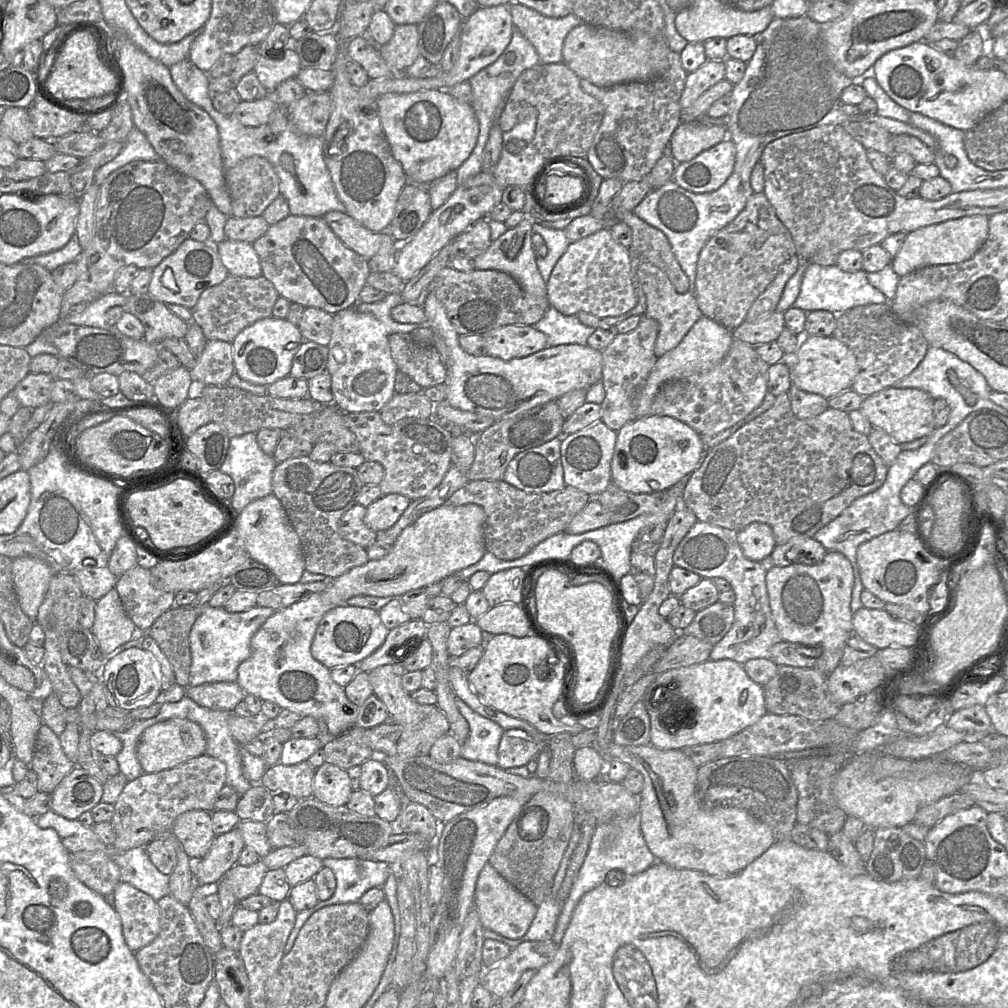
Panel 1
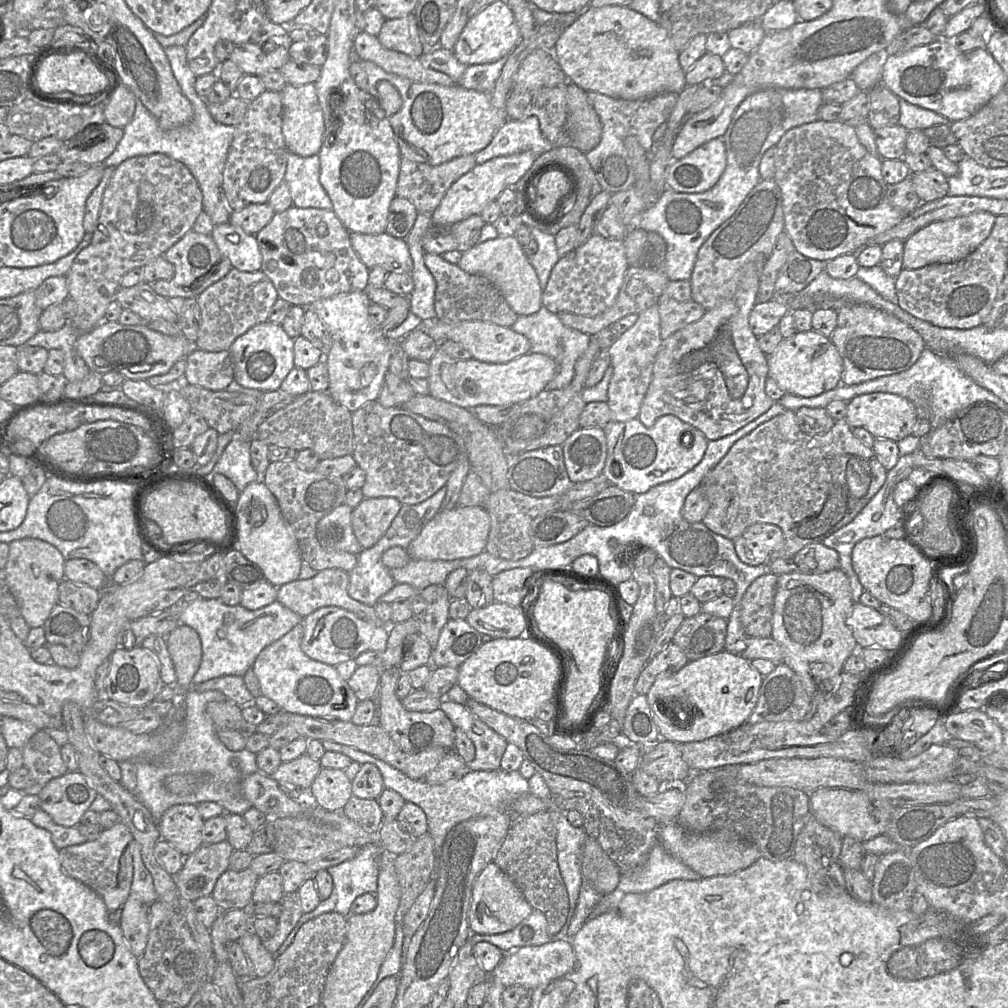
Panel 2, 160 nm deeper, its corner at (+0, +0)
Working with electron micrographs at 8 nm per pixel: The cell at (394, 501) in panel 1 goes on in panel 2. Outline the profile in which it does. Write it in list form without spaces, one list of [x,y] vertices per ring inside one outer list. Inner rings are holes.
[[[395,497],[364,498],[353,508],[353,532],[364,549],[374,546],[386,533],[402,503]]]

